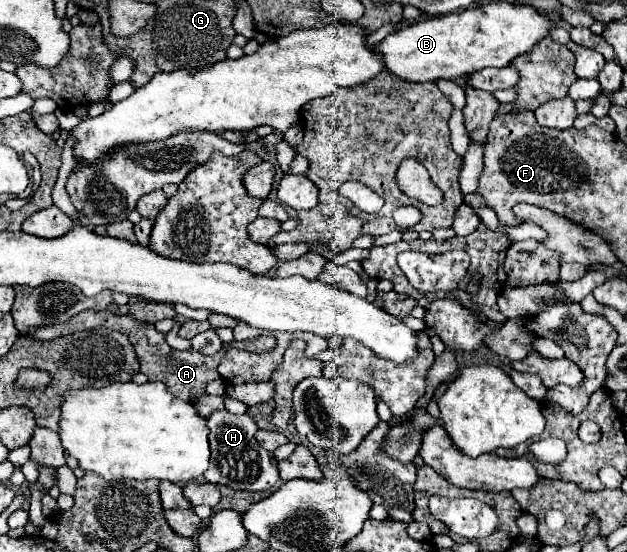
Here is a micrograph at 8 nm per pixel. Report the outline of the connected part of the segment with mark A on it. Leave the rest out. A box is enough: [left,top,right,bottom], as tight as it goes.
[28,312,220,402]

